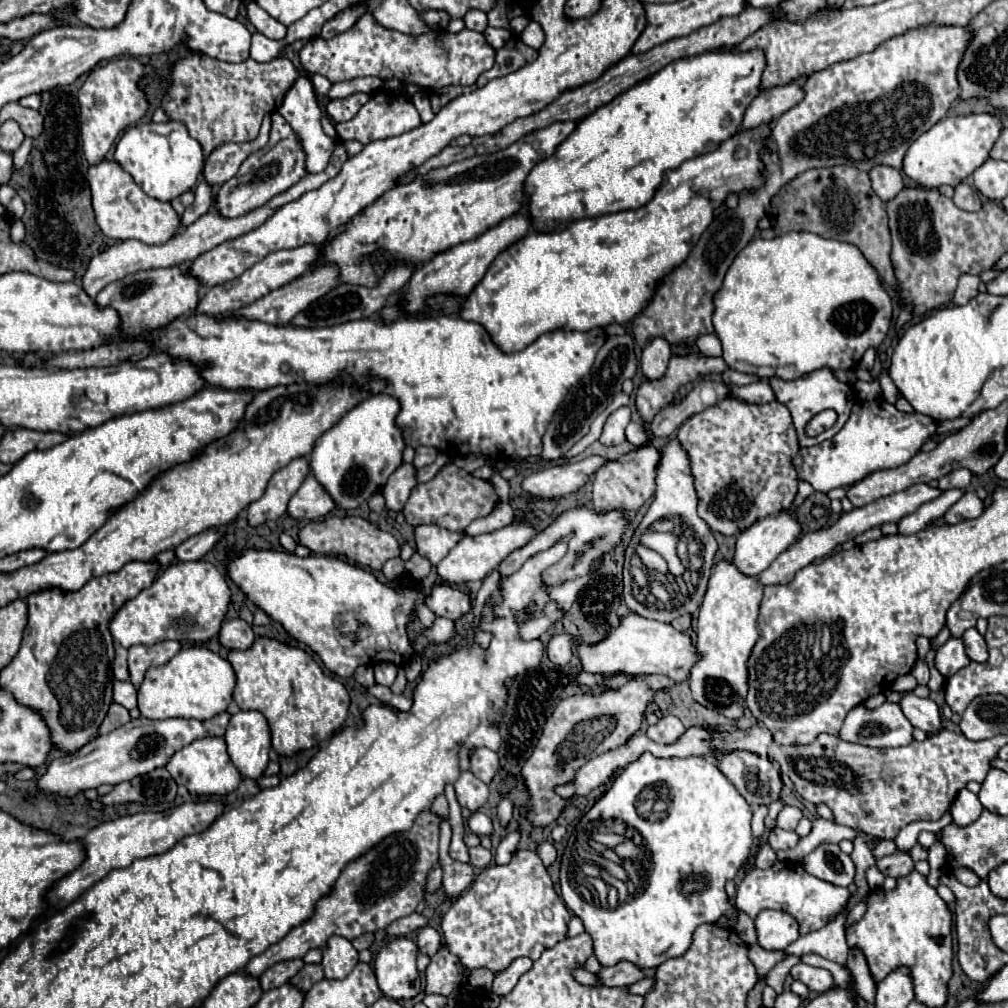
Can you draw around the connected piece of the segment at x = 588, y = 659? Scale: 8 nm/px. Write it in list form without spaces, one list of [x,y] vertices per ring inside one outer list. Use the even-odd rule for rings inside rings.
[[[629,611],[619,621],[619,625],[611,627],[611,631],[599,643],[581,641],[577,645],[577,657],[583,665],[583,671],[601,675],[603,679],[611,679],[617,673],[625,673],[625,675],[659,673],[681,683],[689,679],[689,671],[699,655],[689,635],[679,633],[669,623],[643,619],[641,615],[635,615],[633,611]]]

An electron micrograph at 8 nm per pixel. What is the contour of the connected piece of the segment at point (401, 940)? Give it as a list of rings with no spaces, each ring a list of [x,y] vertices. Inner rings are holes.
[[[397,937],[381,947],[373,965],[379,989],[385,997],[403,1001],[421,993],[421,979],[415,967],[417,945],[407,937]]]

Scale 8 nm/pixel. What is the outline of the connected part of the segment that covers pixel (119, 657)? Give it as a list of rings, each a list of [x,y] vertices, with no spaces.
[[[115,641],[115,661],[113,661],[113,675],[119,681],[127,681],[129,673],[127,673],[127,649],[121,647]]]

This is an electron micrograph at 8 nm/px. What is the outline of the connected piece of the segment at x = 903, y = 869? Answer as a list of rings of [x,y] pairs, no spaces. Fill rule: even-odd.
[[[895,853],[895,855],[885,855],[883,859],[879,859],[877,867],[883,871],[883,875],[903,877],[913,871],[913,861],[907,853]]]

